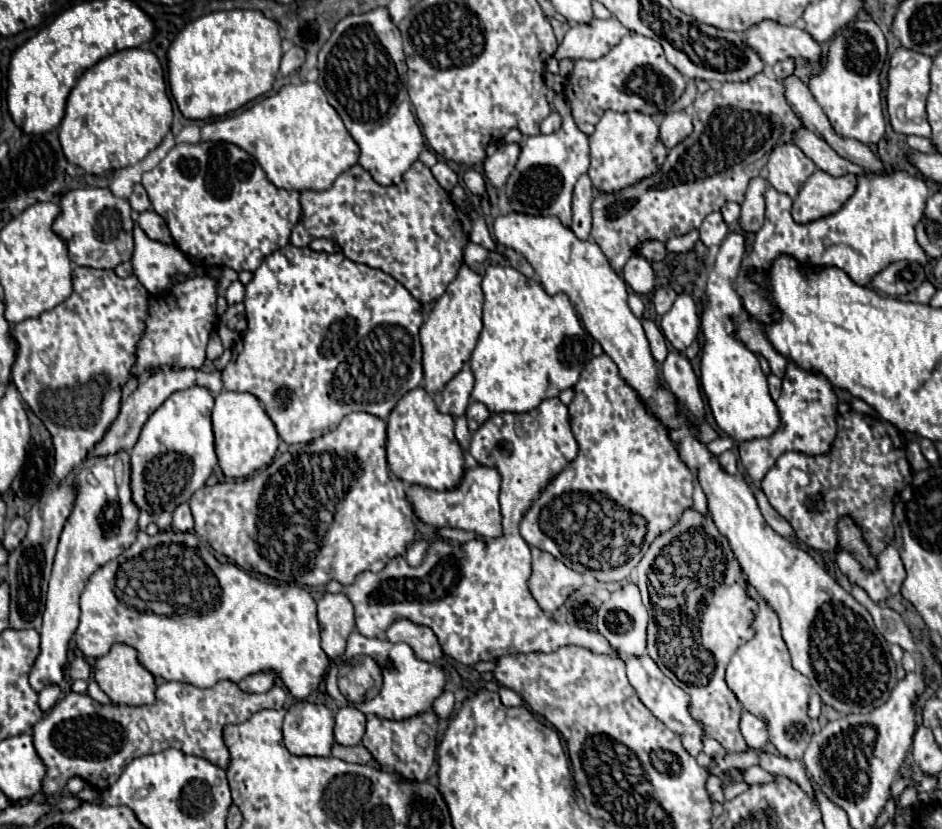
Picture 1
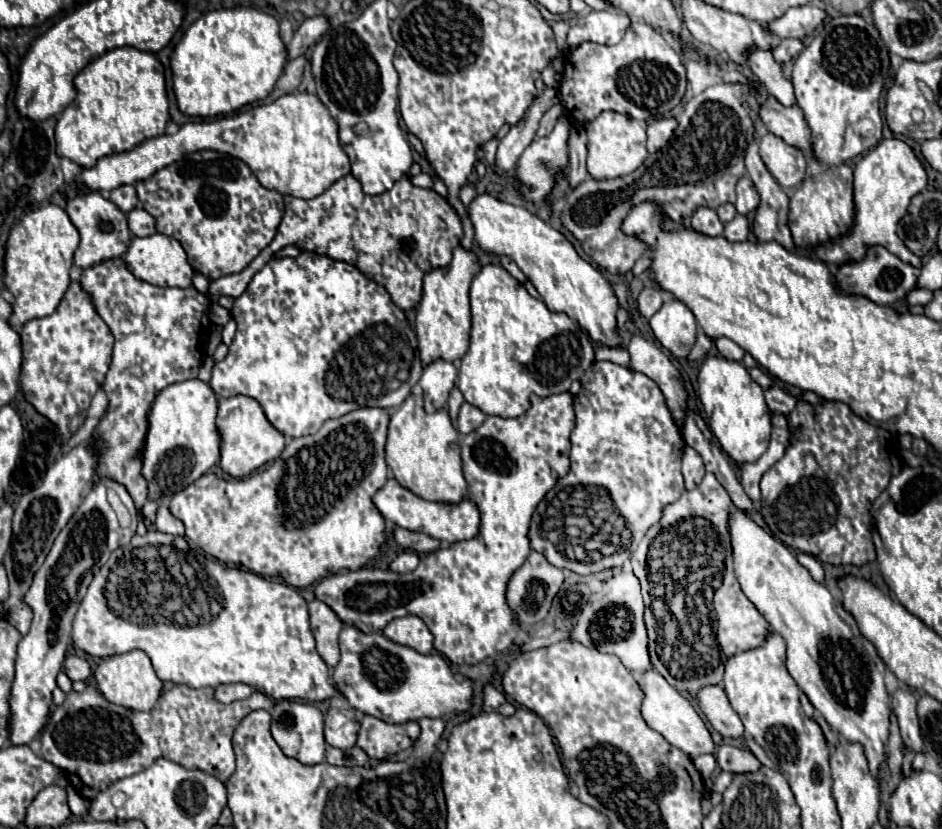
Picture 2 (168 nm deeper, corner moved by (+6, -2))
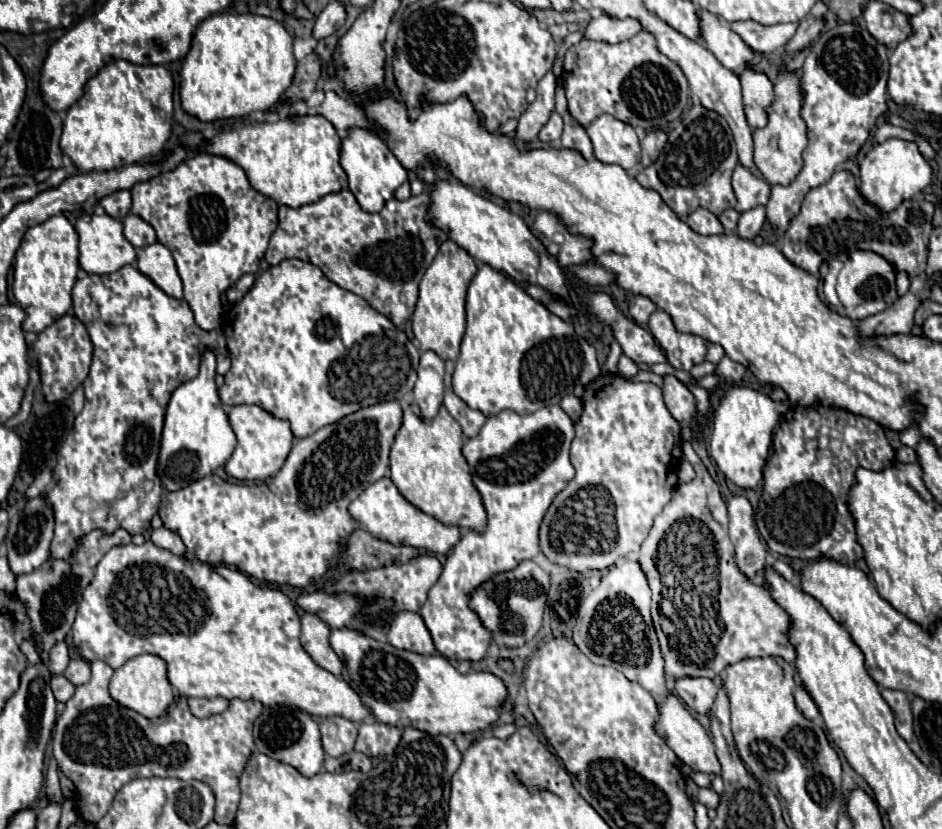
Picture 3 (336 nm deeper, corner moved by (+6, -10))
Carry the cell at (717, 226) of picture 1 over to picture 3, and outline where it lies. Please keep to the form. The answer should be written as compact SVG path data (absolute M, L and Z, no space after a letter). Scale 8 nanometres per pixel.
M704 208L692 212L692 214L688 216L686 224L688 224L694 232L698 232L698 234L724 234L724 228L722 228L720 220L718 220L712 212L708 212L708 210L704 210Z

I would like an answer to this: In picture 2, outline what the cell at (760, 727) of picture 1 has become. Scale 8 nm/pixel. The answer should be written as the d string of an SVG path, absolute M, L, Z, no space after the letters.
M704 686L696 692L694 700L716 732L726 738L742 738L744 726L738 714L732 710L722 686Z

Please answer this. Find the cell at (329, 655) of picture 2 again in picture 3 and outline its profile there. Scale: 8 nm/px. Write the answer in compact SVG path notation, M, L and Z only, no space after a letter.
M306 612L302 616L302 636L300 636L304 650L312 656L312 660L320 668L328 670L334 676L340 676L342 662L332 650L328 640L330 640L330 626L324 620L320 620L316 614Z

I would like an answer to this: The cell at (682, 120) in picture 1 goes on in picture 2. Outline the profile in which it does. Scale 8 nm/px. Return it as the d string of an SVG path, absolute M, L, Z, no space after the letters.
M662 118L662 120L656 120L648 126L646 134L648 134L648 152L650 154L654 154L668 145L668 140L670 140L676 124L678 122L674 118Z

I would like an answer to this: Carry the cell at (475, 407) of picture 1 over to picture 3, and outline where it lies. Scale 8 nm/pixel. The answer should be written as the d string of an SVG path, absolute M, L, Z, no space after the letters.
M446 390L444 406L452 414L452 418L462 426L462 432L464 432L466 438L474 438L486 422L484 414L480 414L478 410L468 408L452 390Z

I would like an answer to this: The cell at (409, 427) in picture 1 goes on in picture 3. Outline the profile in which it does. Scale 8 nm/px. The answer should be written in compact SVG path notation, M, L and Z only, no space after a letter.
M406 406L402 426L390 450L390 478L398 492L422 512L444 524L482 532L486 526L486 510L472 484L470 468L462 456L462 444L464 438L460 424L448 414L448 410L444 410L444 406L434 420L424 420L412 406Z

